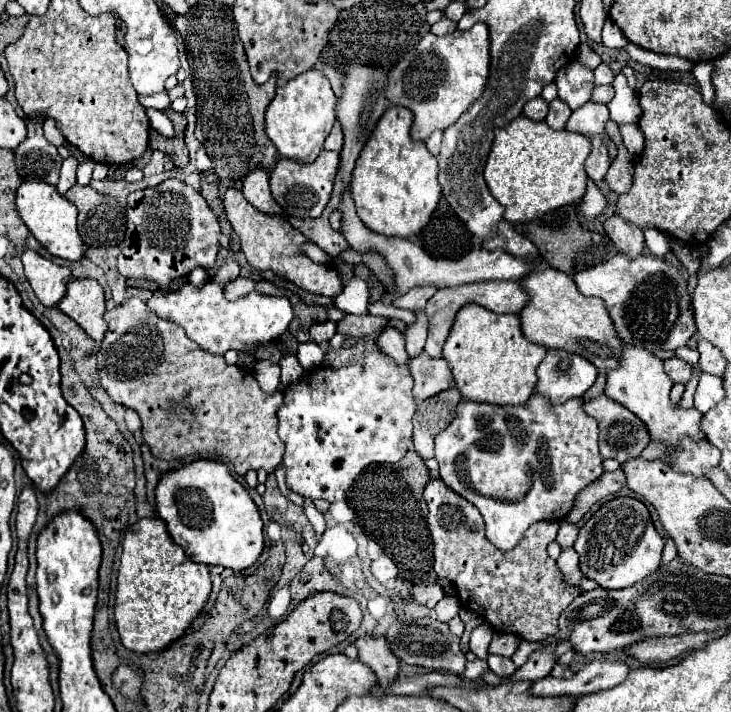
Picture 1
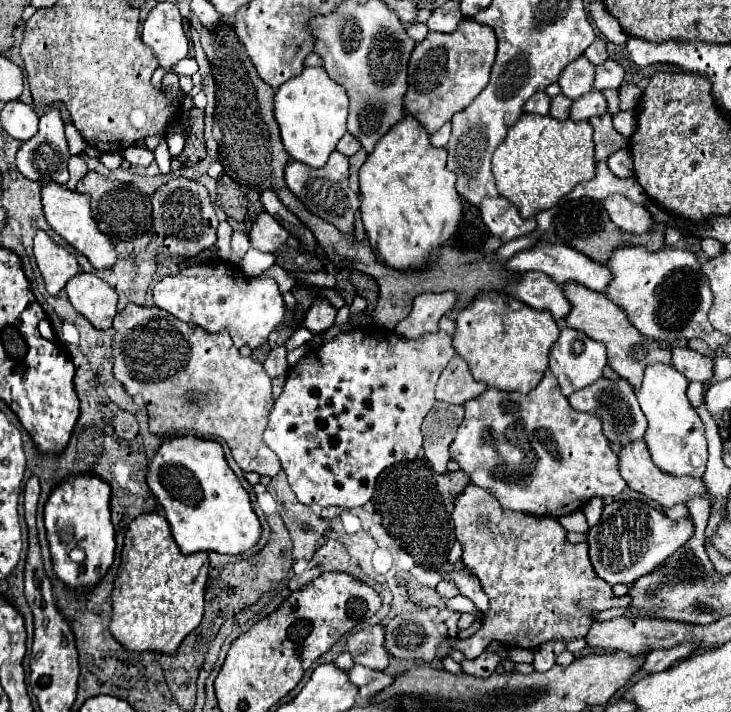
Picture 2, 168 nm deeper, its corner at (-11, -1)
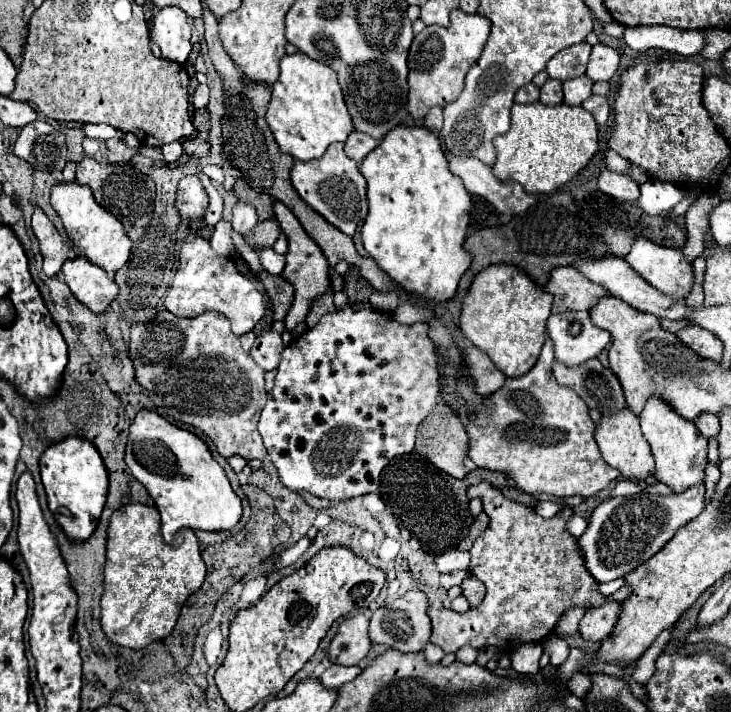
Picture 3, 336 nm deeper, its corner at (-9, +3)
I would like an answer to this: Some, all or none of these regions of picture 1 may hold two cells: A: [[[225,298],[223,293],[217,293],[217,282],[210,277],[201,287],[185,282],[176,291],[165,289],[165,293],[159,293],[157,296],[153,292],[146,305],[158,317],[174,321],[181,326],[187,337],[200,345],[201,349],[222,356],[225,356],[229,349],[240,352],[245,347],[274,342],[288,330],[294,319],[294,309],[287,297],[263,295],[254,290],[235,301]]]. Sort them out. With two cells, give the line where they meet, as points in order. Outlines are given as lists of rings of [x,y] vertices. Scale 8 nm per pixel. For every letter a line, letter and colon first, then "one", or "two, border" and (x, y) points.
A: one

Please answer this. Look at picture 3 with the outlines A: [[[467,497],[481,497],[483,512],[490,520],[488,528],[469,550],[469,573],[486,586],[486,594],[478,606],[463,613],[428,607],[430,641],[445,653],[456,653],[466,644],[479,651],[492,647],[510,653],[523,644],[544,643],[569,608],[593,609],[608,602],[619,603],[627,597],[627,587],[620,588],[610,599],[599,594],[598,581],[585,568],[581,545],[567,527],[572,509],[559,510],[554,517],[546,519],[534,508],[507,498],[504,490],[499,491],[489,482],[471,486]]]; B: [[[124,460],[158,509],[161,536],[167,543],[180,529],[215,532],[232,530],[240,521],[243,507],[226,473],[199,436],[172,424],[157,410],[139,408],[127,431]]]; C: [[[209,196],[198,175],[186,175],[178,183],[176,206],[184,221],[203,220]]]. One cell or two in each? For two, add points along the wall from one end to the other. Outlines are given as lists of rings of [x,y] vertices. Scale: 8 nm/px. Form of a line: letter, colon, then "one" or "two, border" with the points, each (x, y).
A: one
B: one
C: one

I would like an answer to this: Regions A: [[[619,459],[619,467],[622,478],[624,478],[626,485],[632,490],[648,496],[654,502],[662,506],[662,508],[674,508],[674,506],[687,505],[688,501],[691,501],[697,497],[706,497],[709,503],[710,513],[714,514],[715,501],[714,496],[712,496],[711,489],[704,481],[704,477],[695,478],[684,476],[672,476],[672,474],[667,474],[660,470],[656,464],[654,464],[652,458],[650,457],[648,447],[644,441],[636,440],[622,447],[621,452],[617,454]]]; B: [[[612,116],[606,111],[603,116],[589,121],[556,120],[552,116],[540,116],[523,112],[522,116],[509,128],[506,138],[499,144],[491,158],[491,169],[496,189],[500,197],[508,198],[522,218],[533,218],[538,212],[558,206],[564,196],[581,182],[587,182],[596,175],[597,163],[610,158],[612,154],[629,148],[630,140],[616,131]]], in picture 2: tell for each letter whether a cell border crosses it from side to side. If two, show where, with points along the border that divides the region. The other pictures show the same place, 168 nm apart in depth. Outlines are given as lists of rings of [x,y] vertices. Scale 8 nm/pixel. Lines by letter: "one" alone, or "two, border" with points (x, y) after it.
A: one
B: two, border (589, 120), (592, 127), (594, 161), (596, 163)

